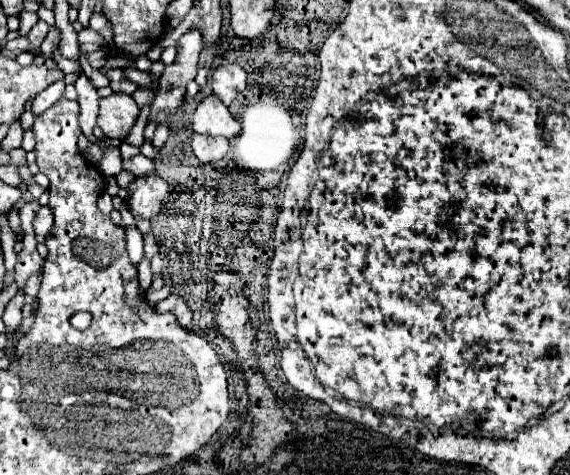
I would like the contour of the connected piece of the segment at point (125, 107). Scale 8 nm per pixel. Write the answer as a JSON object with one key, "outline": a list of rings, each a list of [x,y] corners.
{"outline":[[[114,92],[108,98],[100,98],[98,126],[102,128],[104,136],[122,140],[128,136],[128,132],[136,124],[138,112],[140,108],[132,96]]]}

